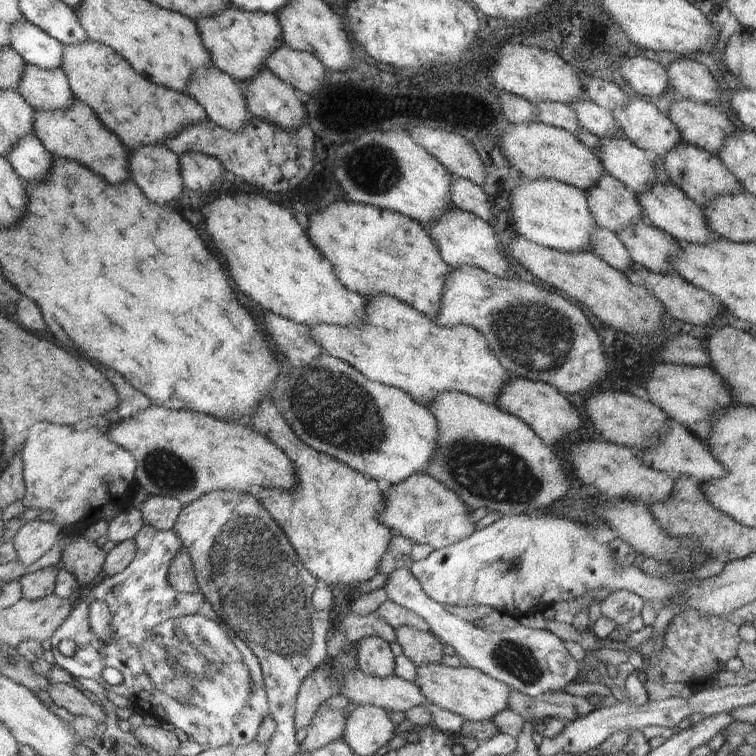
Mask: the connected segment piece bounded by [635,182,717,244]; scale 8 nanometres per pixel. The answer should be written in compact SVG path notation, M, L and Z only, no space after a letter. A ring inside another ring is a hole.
M656 182L652 184L648 192L645 191L635 196L639 205L640 216L643 220L666 232L675 241L703 244L714 241L717 238L704 221L701 208L675 185Z

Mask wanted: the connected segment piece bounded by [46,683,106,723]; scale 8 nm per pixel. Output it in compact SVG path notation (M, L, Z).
M53 683L46 698L53 706L67 709L74 715L88 716L95 722L105 722L105 712L99 702L95 701L87 692L77 690L69 684Z

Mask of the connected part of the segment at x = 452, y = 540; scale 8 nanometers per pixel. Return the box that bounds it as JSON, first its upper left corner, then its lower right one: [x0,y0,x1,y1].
[380,473,474,550]

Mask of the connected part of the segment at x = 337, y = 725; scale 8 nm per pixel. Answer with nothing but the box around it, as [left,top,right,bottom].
[299,709,347,754]

